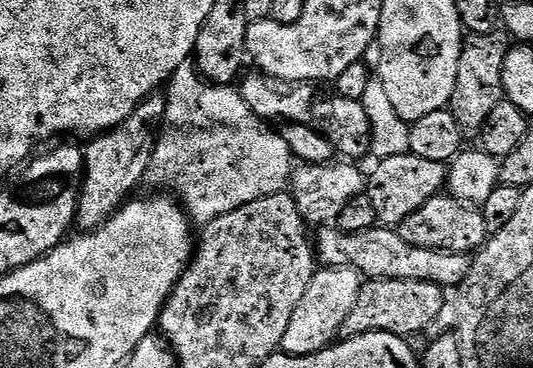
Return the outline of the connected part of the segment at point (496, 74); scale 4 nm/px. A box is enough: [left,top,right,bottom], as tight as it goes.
[450,31,510,134]

